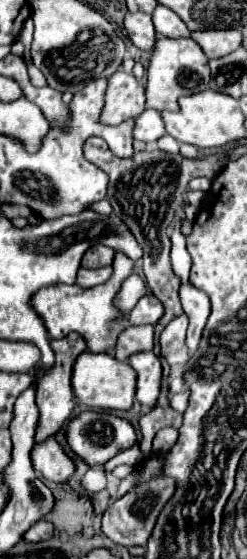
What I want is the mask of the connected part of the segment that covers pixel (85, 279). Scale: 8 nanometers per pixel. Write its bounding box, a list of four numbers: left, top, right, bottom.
[75,266,113,288]

